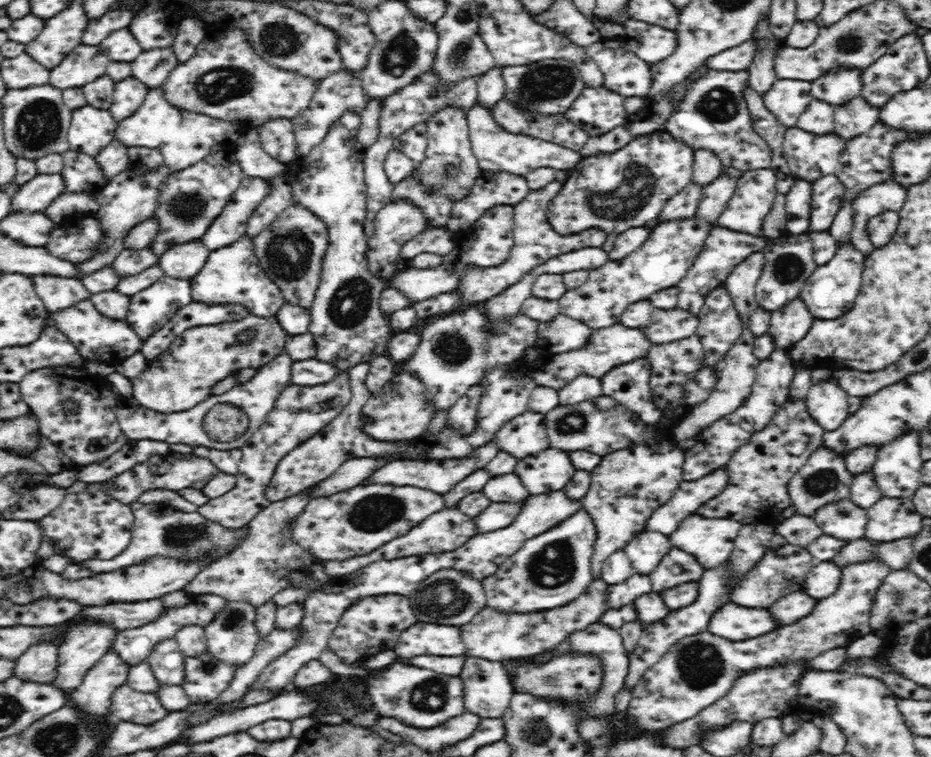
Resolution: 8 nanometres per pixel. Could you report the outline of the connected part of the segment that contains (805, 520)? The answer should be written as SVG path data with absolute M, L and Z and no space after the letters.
M794 514L778 522L774 527L776 534L784 537L786 542L802 547L807 547L813 540L823 535L818 523L806 515Z

